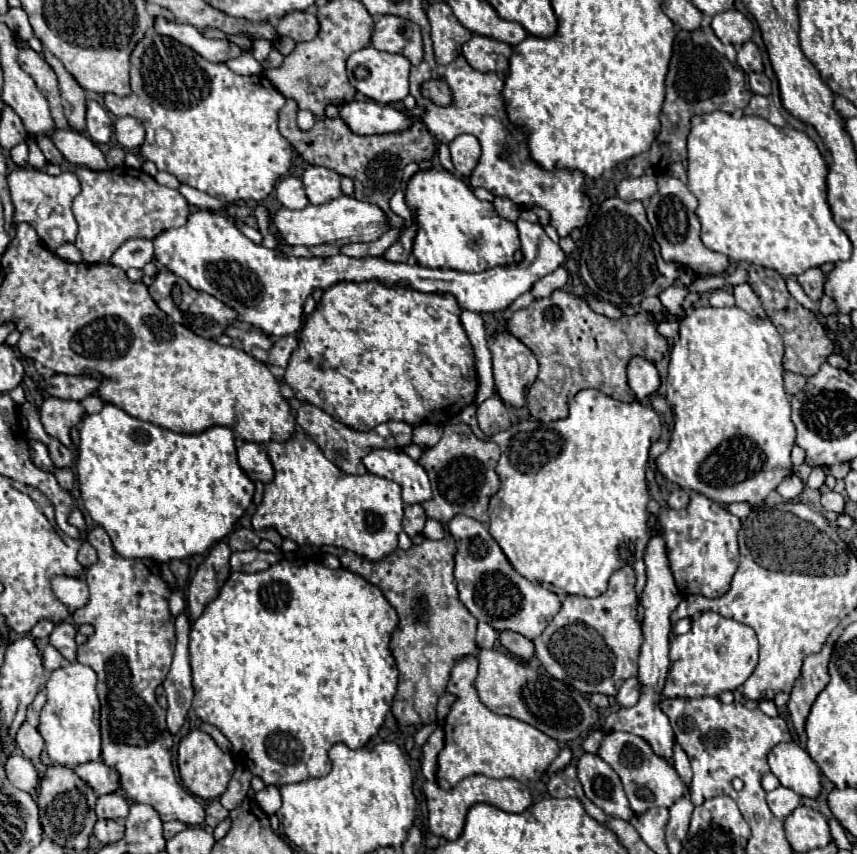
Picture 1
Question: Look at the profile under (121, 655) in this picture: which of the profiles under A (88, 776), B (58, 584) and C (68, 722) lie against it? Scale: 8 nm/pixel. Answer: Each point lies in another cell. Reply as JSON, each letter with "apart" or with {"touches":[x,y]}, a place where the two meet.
{"A":{"touches":[114,770]},"B":{"touches":[88,599]},"C":{"touches":[99,703]}}

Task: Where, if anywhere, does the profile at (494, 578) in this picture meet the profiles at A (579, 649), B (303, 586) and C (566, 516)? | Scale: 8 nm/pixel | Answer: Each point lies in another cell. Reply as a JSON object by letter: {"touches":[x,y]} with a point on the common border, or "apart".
{"A":{"touches":[549,622]},"B":"apart","C":{"touches":[516,570]}}

